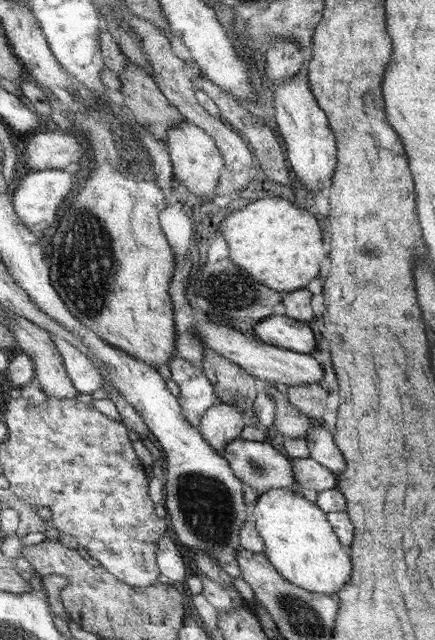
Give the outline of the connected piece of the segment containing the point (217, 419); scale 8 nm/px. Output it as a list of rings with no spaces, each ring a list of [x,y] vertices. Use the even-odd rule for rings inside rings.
[[[220,402],[206,412],[199,430],[210,446],[223,454],[230,442],[240,438],[244,426],[247,424],[242,411],[236,406]]]

